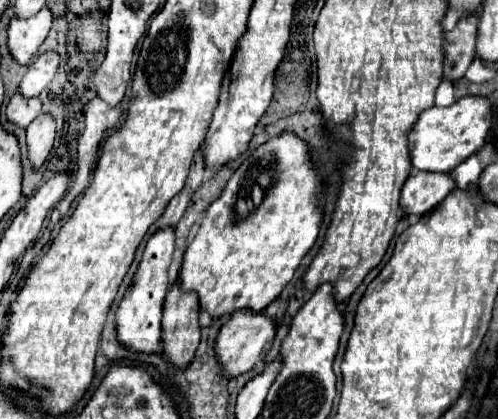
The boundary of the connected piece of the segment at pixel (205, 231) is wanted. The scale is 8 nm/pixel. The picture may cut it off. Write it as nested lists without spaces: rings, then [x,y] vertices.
[[[284,131],[254,149],[234,171],[222,195],[208,207],[204,221],[190,239],[180,271],[182,289],[196,291],[200,305],[208,309],[212,317],[222,317],[244,307],[252,311],[266,309],[294,277],[302,257],[316,243],[324,217],[322,183],[322,175],[312,157],[312,147],[296,137],[296,133]]]

